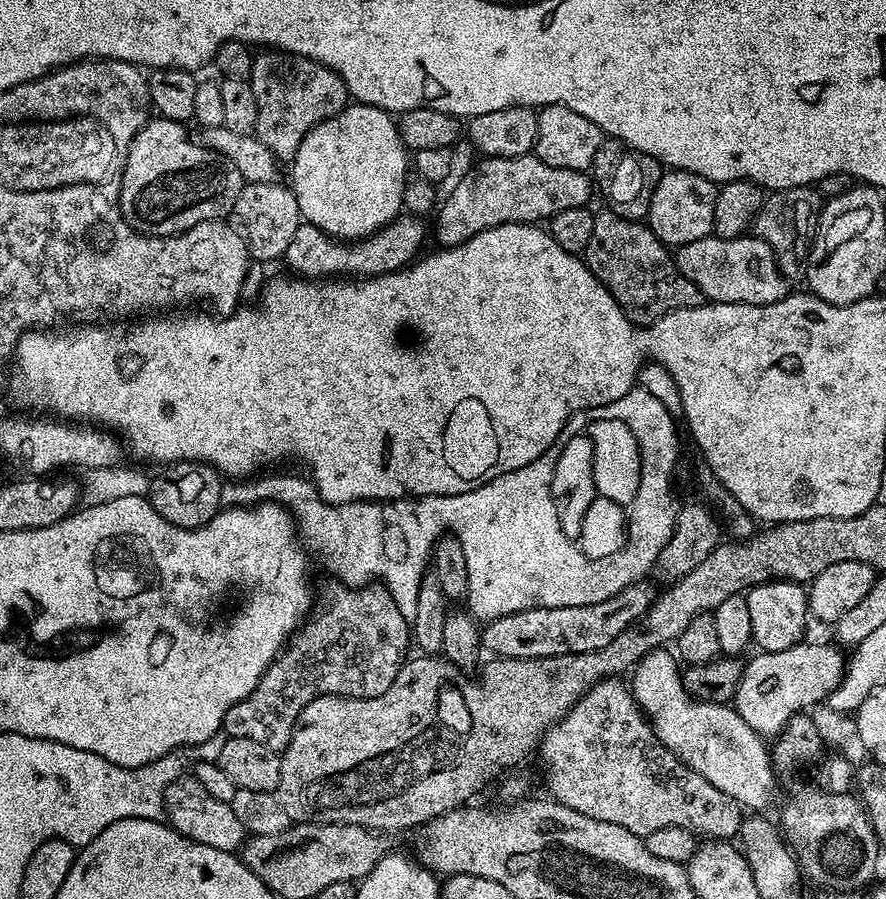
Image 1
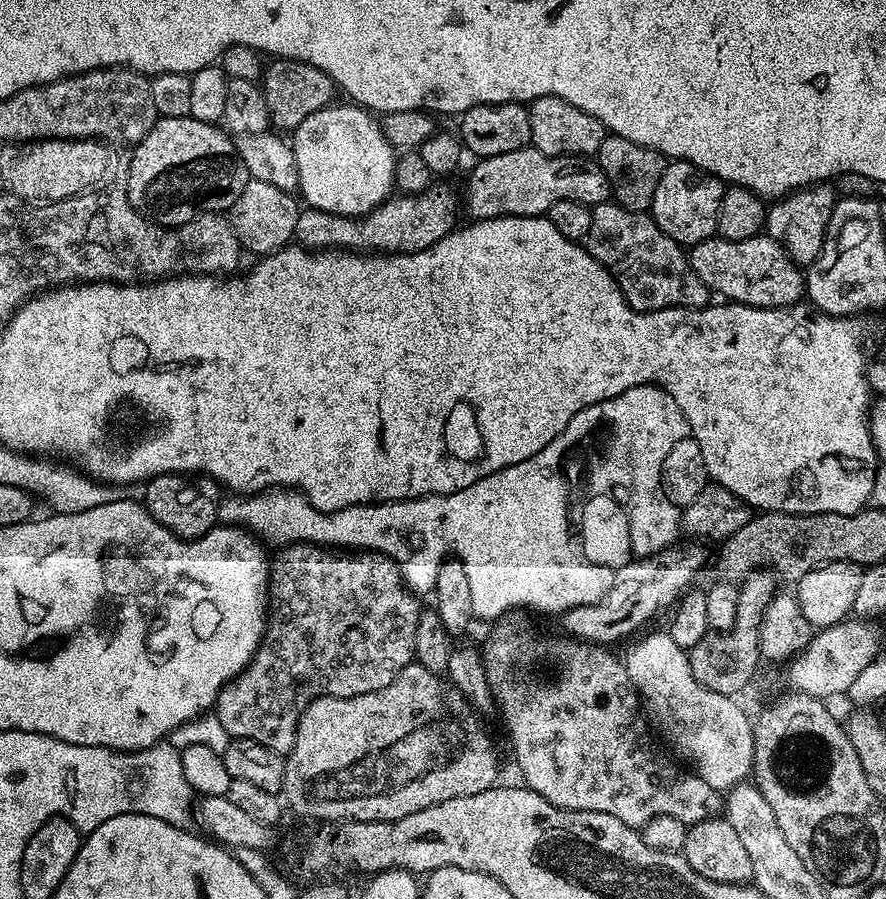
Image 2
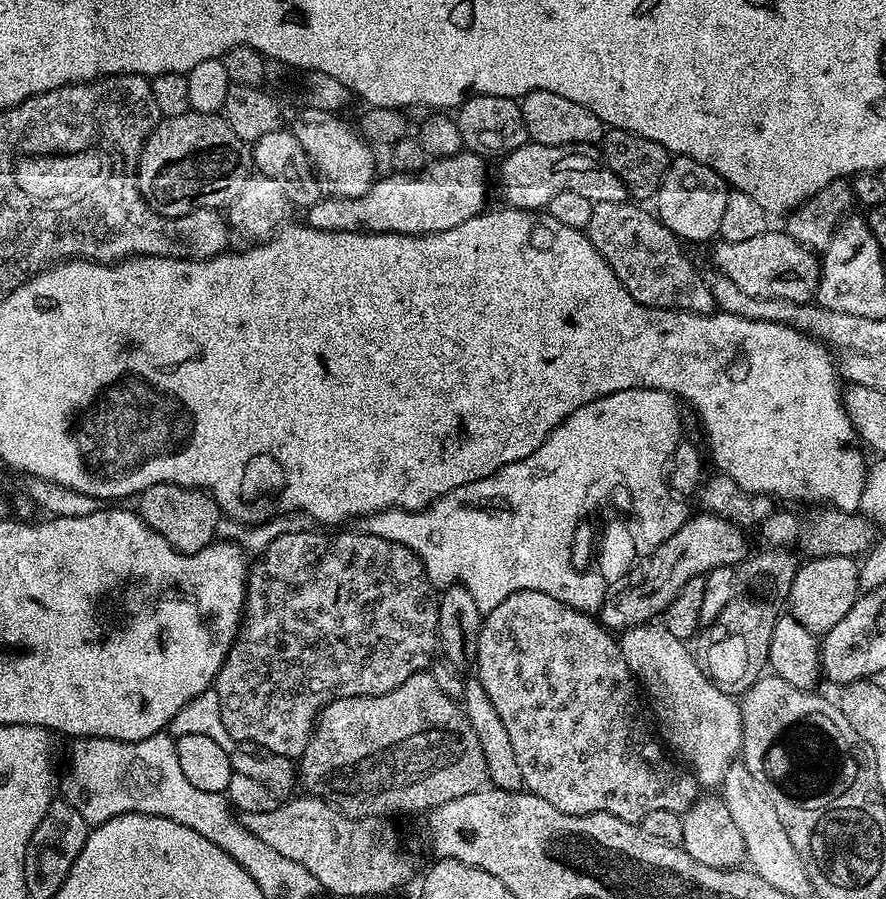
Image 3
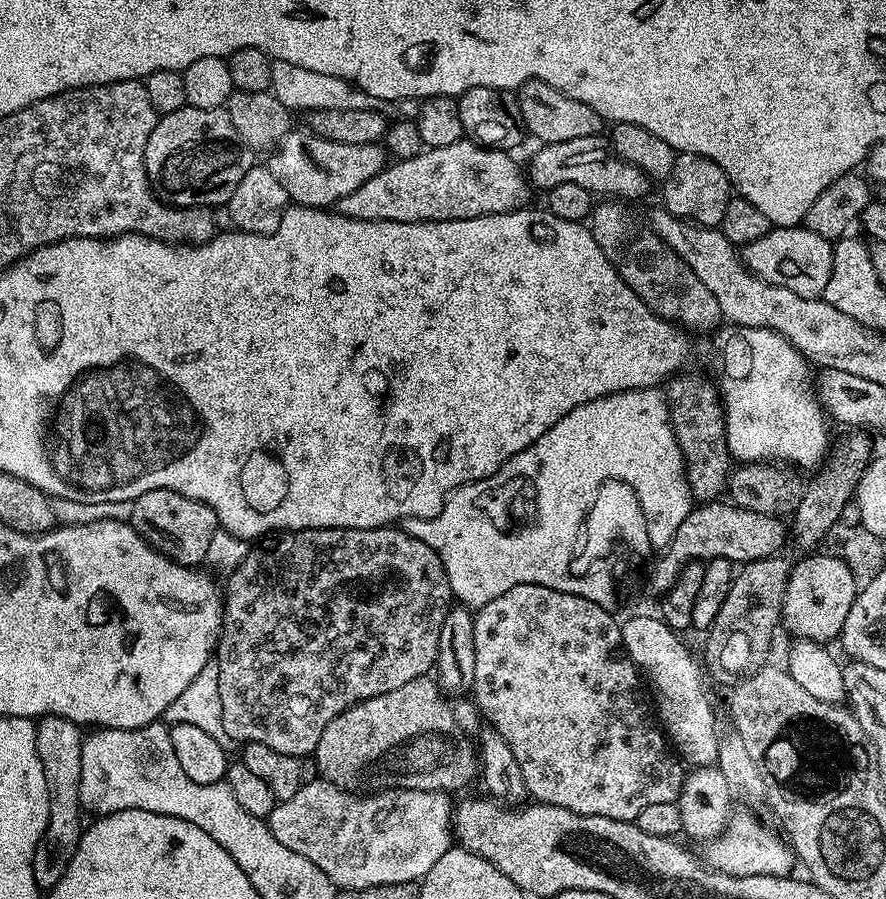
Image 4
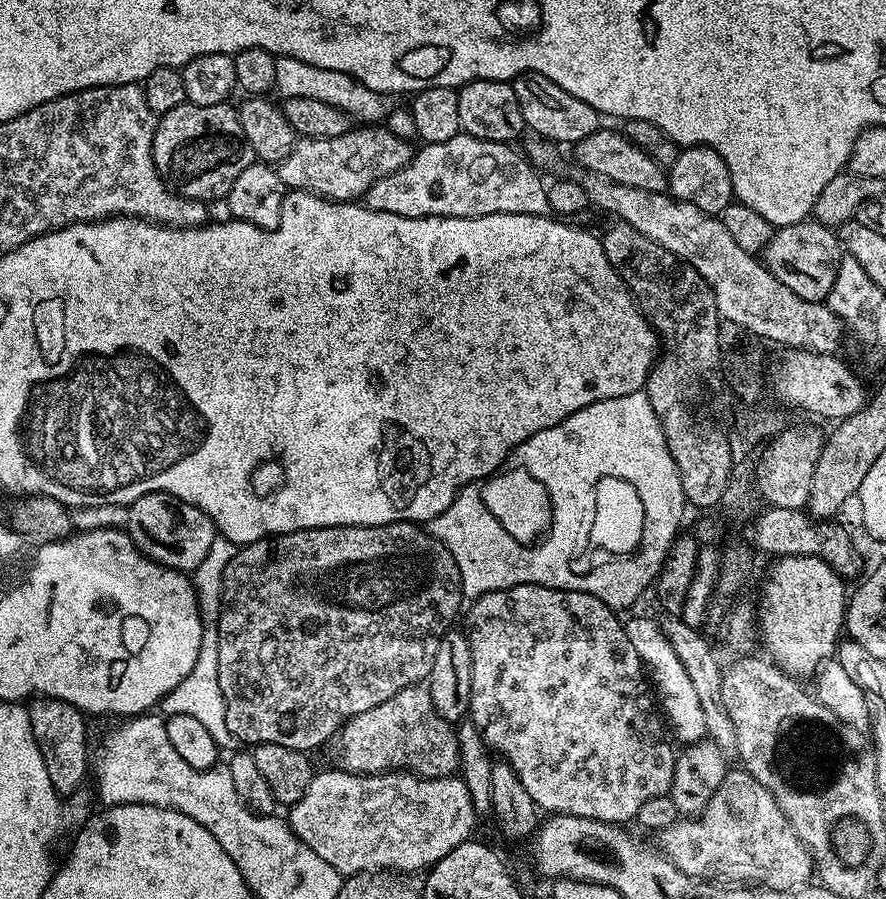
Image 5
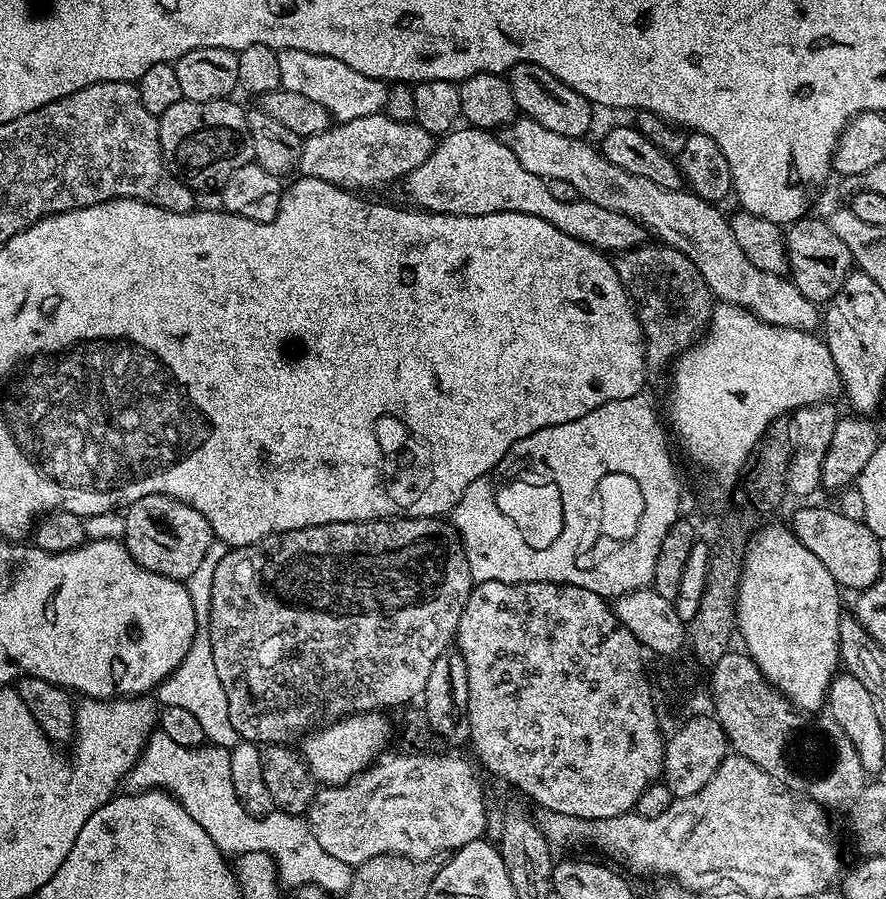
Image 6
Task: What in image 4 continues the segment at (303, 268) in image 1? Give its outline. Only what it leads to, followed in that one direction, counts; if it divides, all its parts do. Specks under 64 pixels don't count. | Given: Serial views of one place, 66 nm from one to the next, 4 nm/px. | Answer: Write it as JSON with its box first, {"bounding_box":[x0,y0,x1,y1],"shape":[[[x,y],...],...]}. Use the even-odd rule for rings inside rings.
{"bounding_box":[334,138,530,224],"shape":[[[467,138],[450,146],[429,148],[409,160],[389,163],[374,178],[370,178],[370,182],[358,186],[354,194],[348,194],[346,198],[339,200],[334,208],[339,215],[355,220],[389,220],[407,224],[423,220],[465,220],[515,212],[517,208],[525,207],[529,203],[530,182],[521,165],[519,168],[512,156],[515,155],[499,148],[482,148]]]}

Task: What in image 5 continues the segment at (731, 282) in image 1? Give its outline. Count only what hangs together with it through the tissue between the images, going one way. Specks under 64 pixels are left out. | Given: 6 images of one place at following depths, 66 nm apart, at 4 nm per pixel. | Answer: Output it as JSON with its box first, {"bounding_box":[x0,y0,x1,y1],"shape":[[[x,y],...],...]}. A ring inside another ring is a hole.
{"bounding_box":[762,218,842,302],"shape":[[[815,218],[775,229],[762,253],[762,263],[770,274],[778,278],[782,286],[790,286],[790,290],[794,290],[798,298],[806,298],[806,302],[827,301],[834,286],[834,278],[838,278],[841,259],[842,245],[839,235],[833,229],[818,223]]]}

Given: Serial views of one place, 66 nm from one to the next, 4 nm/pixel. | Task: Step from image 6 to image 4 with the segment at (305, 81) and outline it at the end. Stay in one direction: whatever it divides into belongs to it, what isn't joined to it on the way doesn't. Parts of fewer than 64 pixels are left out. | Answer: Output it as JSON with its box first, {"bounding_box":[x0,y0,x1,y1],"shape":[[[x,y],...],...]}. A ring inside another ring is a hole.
{"bounding_box":[272,61,420,121],"shape":[[[272,61],[273,96],[282,102],[289,110],[297,113],[311,114],[318,110],[374,110],[378,114],[388,117],[389,121],[415,120],[420,113],[419,100],[383,100],[366,94],[361,88],[356,88],[342,78],[334,78],[330,74],[317,74],[314,70],[304,70],[302,66],[294,66],[294,62]]]}

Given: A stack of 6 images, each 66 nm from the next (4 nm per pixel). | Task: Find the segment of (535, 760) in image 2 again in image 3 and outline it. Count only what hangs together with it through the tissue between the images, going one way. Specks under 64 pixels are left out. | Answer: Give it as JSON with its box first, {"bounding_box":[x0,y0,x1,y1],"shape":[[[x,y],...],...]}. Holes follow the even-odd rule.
{"bounding_box":[474,590,745,868],"shape":[[[522,590],[521,592],[510,594],[510,598],[502,598],[502,602],[498,602],[498,606],[494,606],[494,610],[486,613],[480,621],[480,633],[476,643],[476,658],[474,661],[475,668],[475,675],[479,677],[483,689],[486,690],[487,697],[494,704],[498,717],[502,718],[502,723],[506,726],[507,733],[510,734],[511,745],[514,746],[515,757],[521,770],[523,787],[527,791],[533,792],[538,798],[546,798],[546,802],[550,802],[550,806],[554,806],[566,814],[585,816],[590,814],[588,808],[604,808],[604,776],[608,776],[608,808],[612,808],[612,790],[624,792],[624,794],[616,794],[616,800],[636,800],[635,824],[638,824],[651,811],[674,810],[683,814],[682,847],[686,854],[690,854],[690,858],[694,858],[694,862],[702,862],[702,866],[710,866],[711,868],[734,868],[745,859],[743,838],[739,833],[737,823],[730,818],[730,811],[727,810],[726,802],[719,795],[704,796],[689,812],[686,811],[695,802],[698,790],[700,790],[700,783],[689,769],[680,765],[674,758],[673,761],[668,756],[670,754],[657,736],[653,723],[651,726],[646,714],[648,715],[648,706],[655,702],[656,697],[651,697],[645,692],[640,692],[635,696],[634,714],[632,714],[632,722],[628,726],[628,734],[616,736],[616,744],[612,744],[612,720],[628,720],[628,712],[632,712],[632,708],[628,708],[628,700],[632,700],[632,691],[637,689],[637,685],[634,683],[632,671],[628,669],[628,663],[620,649],[619,639],[609,629],[605,628],[595,615],[589,614],[584,610],[580,611],[576,608],[571,608],[570,605],[558,602],[558,598],[538,590]],[[612,756],[616,756],[616,760],[611,760]],[[604,764],[608,764],[608,772],[604,772]],[[611,766],[616,766],[616,774],[614,776],[611,776]]]}

